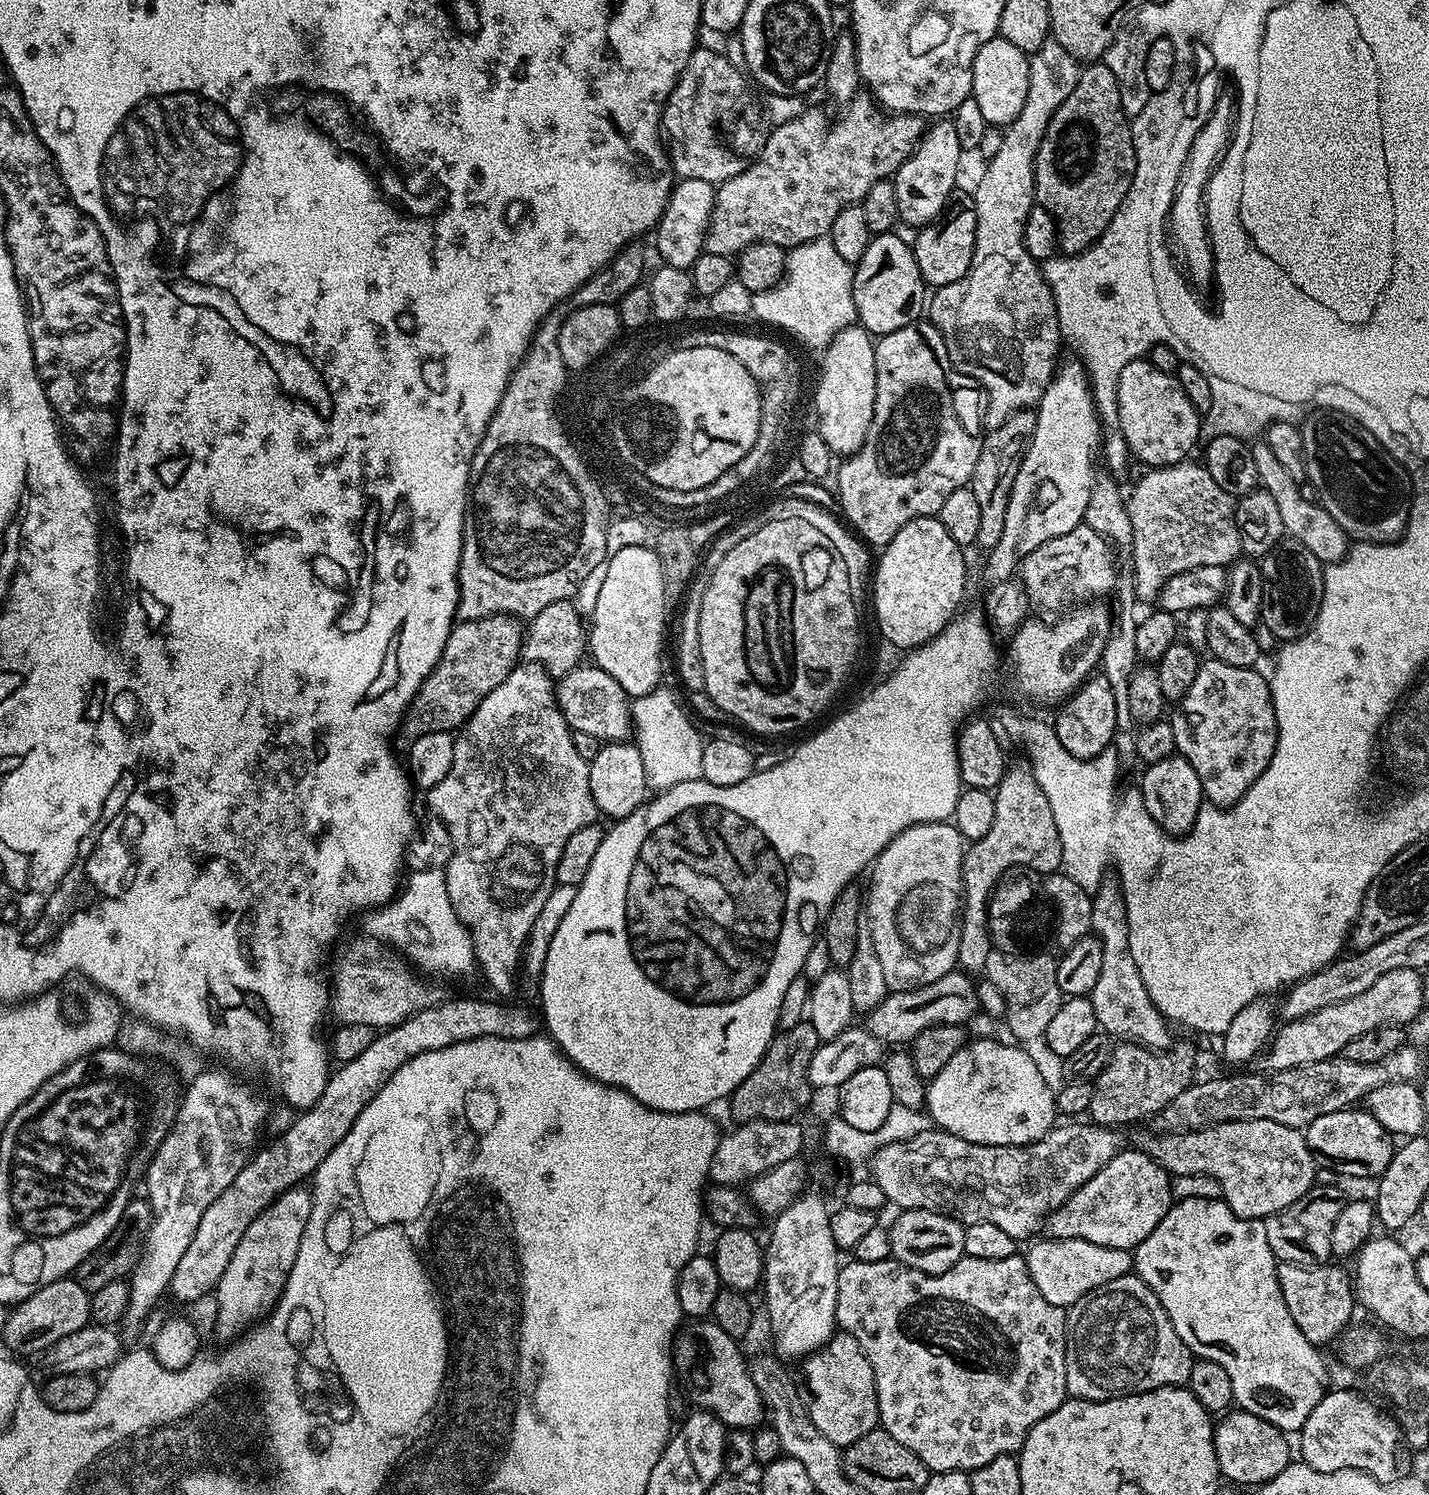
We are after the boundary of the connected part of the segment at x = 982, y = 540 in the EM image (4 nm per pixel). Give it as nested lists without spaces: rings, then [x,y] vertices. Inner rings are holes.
[[[1025,410],[1016,412],[1002,426],[991,429],[987,433],[988,437],[983,437],[970,487],[974,498],[978,498],[978,510],[982,510],[976,544],[984,547],[984,550],[990,550],[998,542],[998,538],[1002,538],[1002,530],[1006,526],[1006,506],[1010,490],[1014,486],[1018,466],[1022,462],[1028,441],[1032,439],[1035,429],[1035,411]]]

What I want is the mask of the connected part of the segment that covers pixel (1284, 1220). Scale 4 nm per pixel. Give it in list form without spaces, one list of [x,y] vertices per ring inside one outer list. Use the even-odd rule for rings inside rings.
[[[1316,1186],[1307,1196],[1303,1196],[1286,1210],[1267,1216],[1263,1220],[1266,1226],[1266,1242],[1270,1242],[1270,1250],[1276,1255],[1277,1261],[1301,1264],[1304,1268],[1329,1263],[1333,1259],[1330,1234],[1344,1205],[1345,1201],[1340,1200],[1338,1193],[1327,1192],[1326,1189]]]

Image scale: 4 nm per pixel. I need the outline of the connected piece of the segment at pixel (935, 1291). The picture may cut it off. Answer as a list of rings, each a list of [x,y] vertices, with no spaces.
[[[1017,1254],[1010,1258],[970,1258],[965,1255],[957,1264],[950,1266],[950,1270],[937,1276],[914,1270],[895,1258],[882,1262],[862,1262],[855,1258],[849,1260],[849,1264],[845,1263],[838,1274],[836,1323],[839,1331],[849,1332],[851,1336],[858,1338],[858,1346],[862,1346],[870,1362],[870,1370],[874,1370],[879,1427],[888,1432],[890,1438],[902,1442],[906,1450],[914,1450],[914,1454],[918,1454],[920,1461],[928,1467],[929,1473],[958,1471],[971,1474],[977,1468],[986,1466],[986,1462],[994,1462],[994,1458],[1019,1453],[1032,1427],[1042,1422],[1046,1414],[1054,1414],[1054,1410],[1058,1410],[1058,1406],[1069,1399],[1066,1386],[1066,1312],[1065,1309],[1054,1306],[1054,1302],[1046,1302],[1046,1298],[1042,1298],[1038,1286],[1034,1286],[1030,1278],[1028,1261],[1023,1255]]]

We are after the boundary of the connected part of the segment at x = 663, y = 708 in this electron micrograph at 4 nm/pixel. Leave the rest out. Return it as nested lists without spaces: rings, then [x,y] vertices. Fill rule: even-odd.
[[[667,686],[655,688],[650,694],[637,696],[631,701],[630,713],[634,729],[634,743],[642,754],[644,773],[648,775],[649,789],[657,793],[678,786],[682,782],[694,782],[702,777],[702,750],[706,743],[682,705]]]

